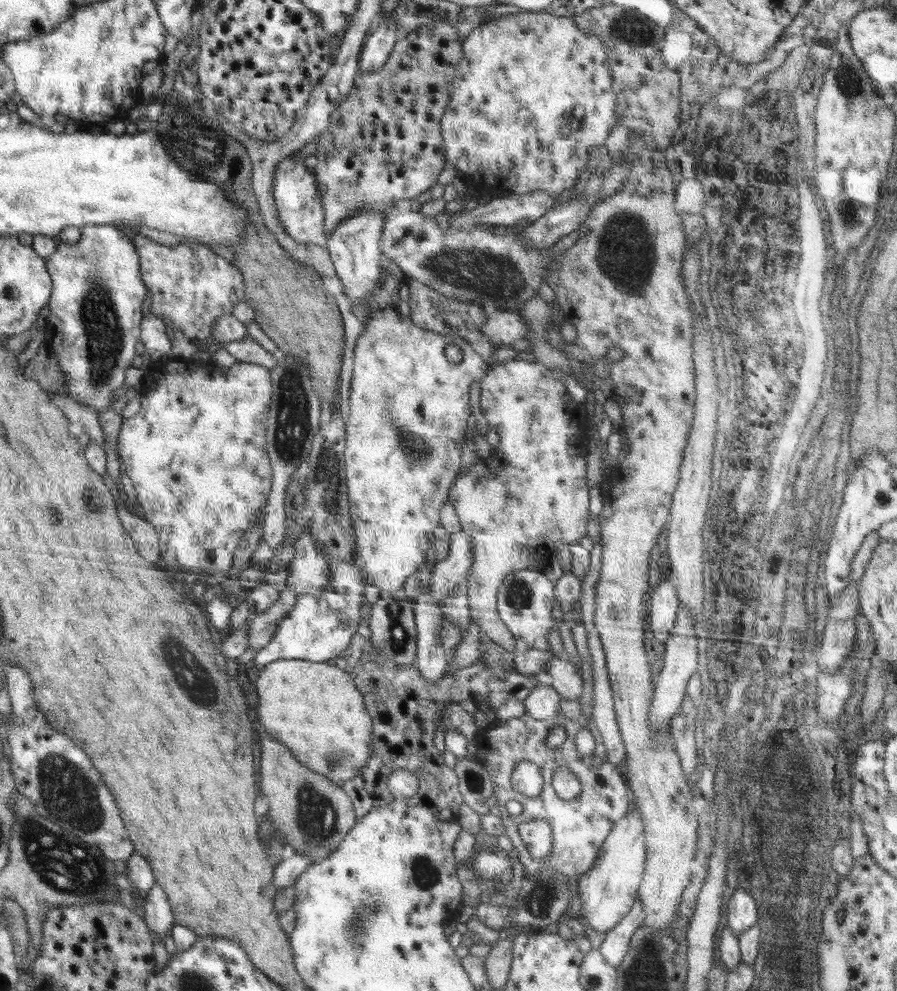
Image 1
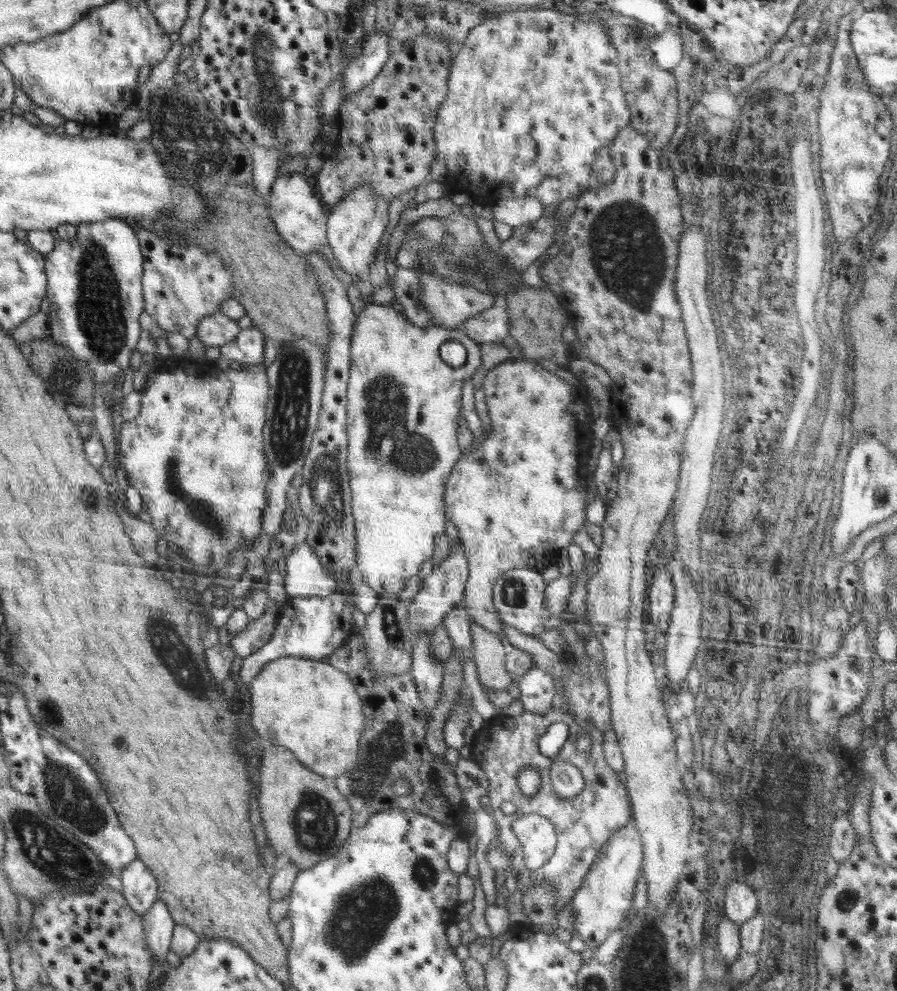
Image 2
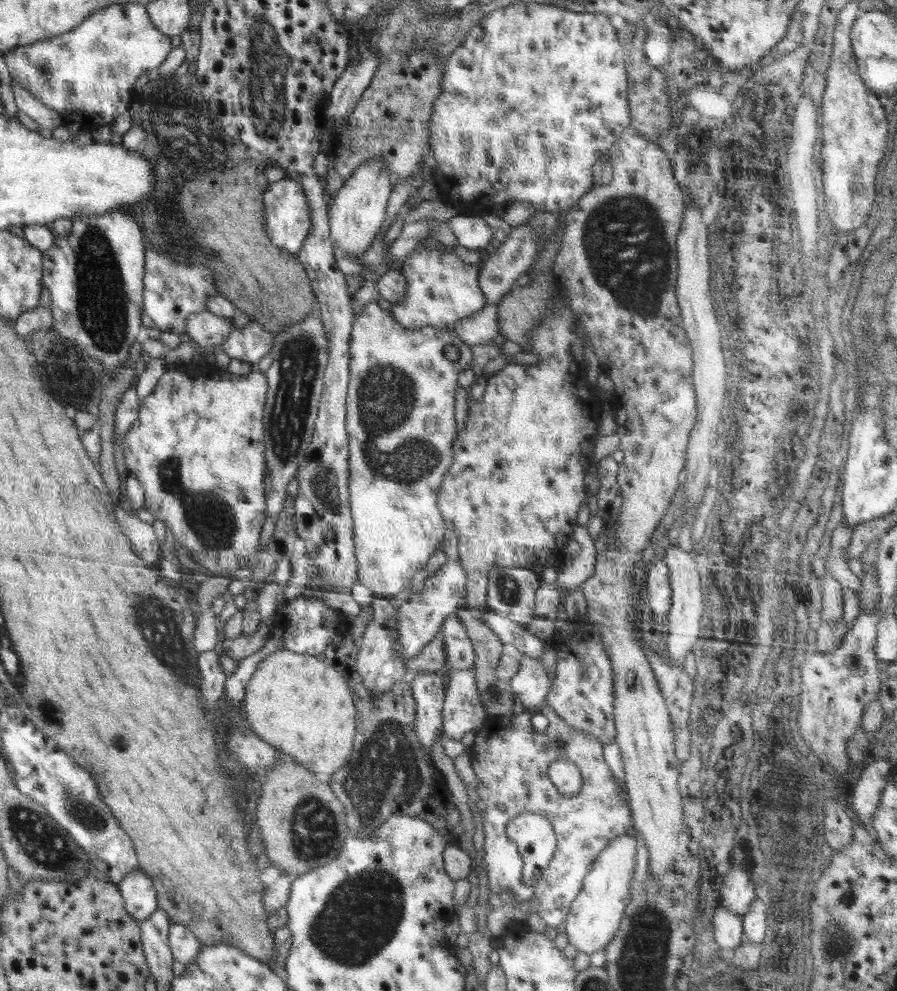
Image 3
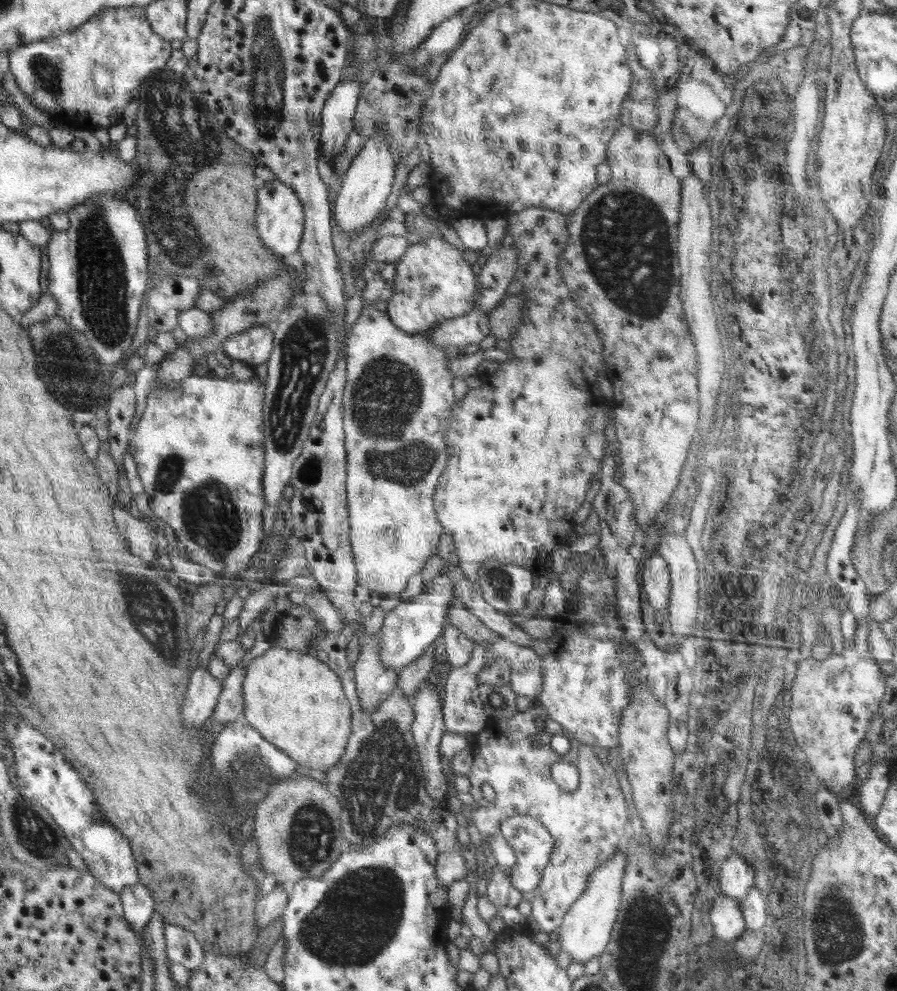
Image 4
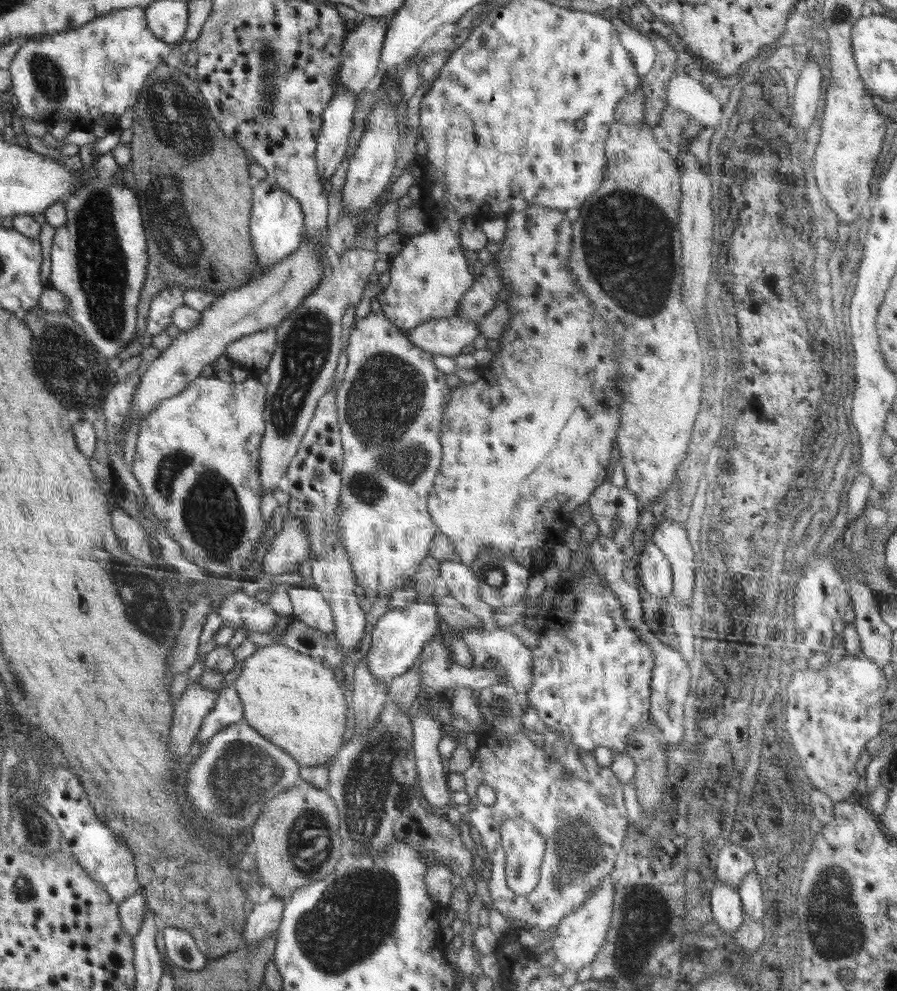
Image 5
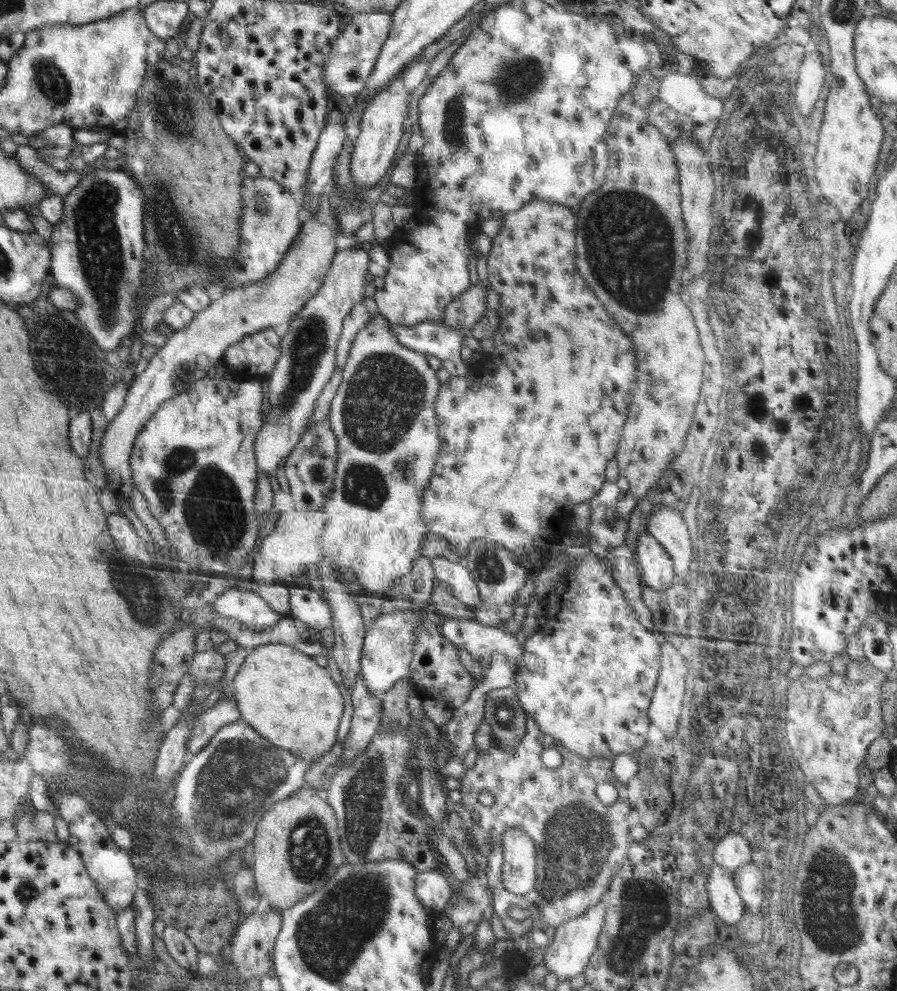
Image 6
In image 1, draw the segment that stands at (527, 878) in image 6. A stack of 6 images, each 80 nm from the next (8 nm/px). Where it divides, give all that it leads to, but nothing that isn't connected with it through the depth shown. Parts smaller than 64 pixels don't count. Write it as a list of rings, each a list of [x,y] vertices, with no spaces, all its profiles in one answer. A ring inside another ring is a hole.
[[[532,819],[520,824],[518,836],[525,842],[532,860],[542,860],[550,854],[553,845],[551,826],[547,820]]]

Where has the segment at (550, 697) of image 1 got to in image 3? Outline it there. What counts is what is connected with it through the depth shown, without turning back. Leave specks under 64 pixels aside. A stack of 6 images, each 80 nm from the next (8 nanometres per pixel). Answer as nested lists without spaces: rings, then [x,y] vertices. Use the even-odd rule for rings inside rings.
[[[521,653],[520,663],[518,672],[510,680],[512,692],[526,710],[537,712],[540,705],[546,704],[550,678],[539,660]]]

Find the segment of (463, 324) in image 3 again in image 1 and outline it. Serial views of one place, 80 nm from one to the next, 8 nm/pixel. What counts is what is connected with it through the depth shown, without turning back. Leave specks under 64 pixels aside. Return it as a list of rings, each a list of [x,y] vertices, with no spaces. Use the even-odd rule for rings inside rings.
[[[498,309],[489,313],[479,329],[486,340],[491,340],[498,346],[508,346],[515,340],[527,338],[527,326],[516,312]]]

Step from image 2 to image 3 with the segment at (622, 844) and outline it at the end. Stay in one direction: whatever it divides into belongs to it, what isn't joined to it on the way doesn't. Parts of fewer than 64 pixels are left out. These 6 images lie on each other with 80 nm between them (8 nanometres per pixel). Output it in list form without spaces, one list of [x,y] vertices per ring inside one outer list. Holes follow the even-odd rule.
[[[628,833],[615,838],[594,861],[585,876],[580,894],[571,902],[564,934],[577,952],[592,954],[604,950],[618,931],[626,905],[630,902],[631,880],[636,866],[636,839]]]

